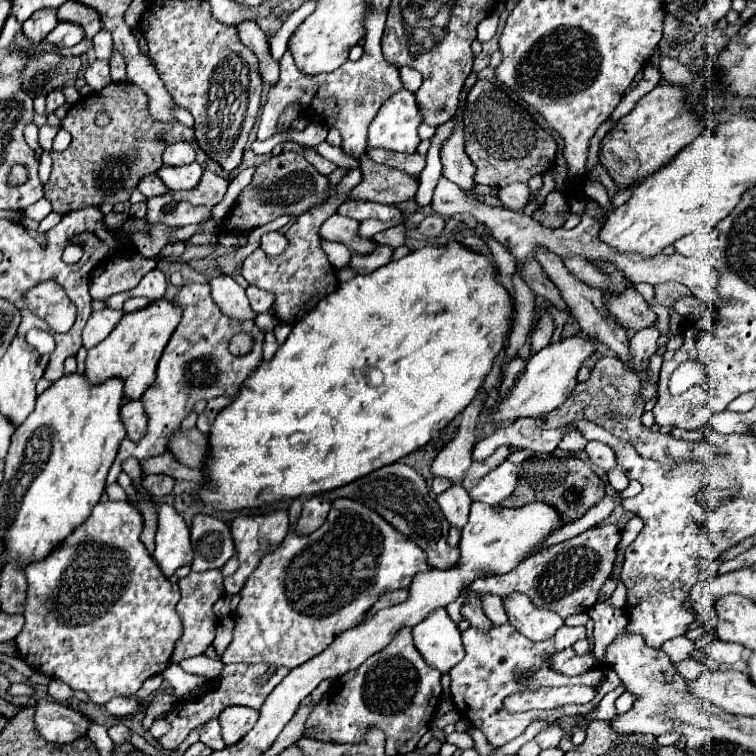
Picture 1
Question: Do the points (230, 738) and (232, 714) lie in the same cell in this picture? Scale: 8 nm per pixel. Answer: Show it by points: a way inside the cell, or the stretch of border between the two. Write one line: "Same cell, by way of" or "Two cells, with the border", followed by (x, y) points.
Same cell, by way of (228, 726)

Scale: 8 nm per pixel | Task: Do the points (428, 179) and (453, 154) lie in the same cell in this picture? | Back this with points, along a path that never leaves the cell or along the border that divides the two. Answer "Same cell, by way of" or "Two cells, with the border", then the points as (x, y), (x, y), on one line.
Two cells, with the border (442, 177), (440, 151), (443, 142), (451, 135), (452, 122), (450, 121)

